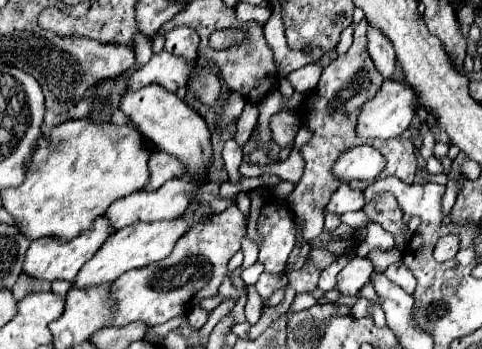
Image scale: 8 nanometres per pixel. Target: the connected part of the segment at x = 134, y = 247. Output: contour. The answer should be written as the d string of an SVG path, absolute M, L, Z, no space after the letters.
M179 216L173 220L159 220L159 222L135 222L131 226L125 226L111 234L107 242L97 250L97 254L83 266L83 270L77 274L75 282L77 288L87 288L93 284L103 284L103 282L115 282L123 272L131 268L141 268L153 262L159 262L171 254L175 248L177 240L185 236L189 230L189 222Z

